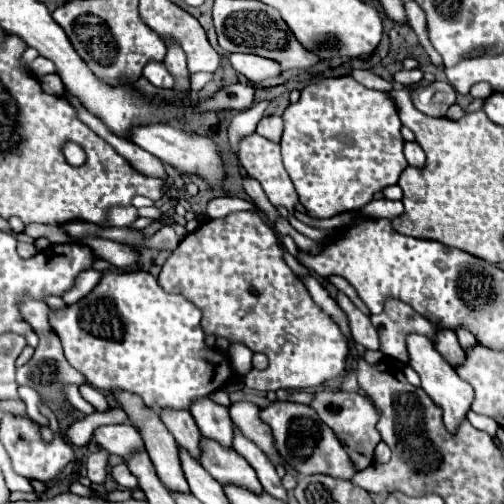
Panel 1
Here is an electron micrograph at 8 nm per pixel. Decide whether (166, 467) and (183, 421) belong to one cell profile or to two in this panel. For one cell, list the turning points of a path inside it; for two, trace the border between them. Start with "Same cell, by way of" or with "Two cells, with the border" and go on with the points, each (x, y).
Two cells, with the border (159, 413), (161, 422), (173, 435), (180, 449)

